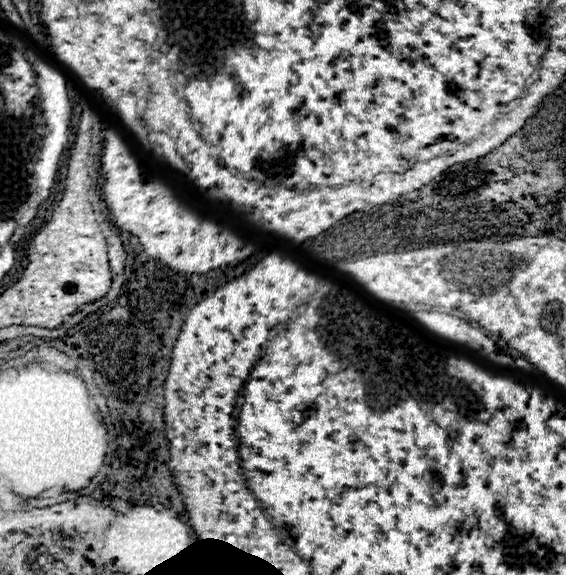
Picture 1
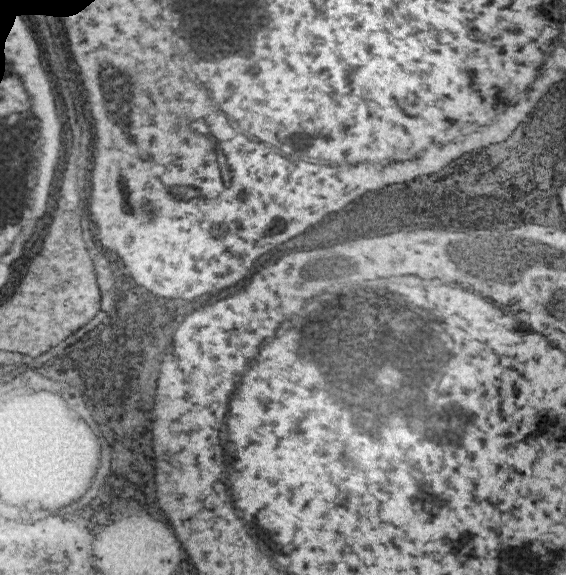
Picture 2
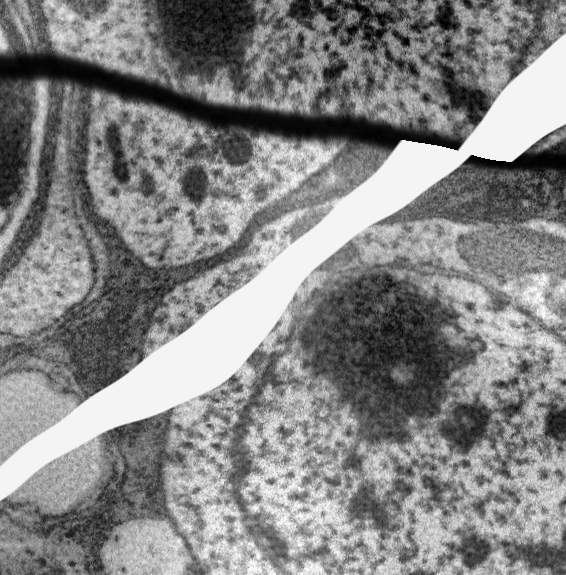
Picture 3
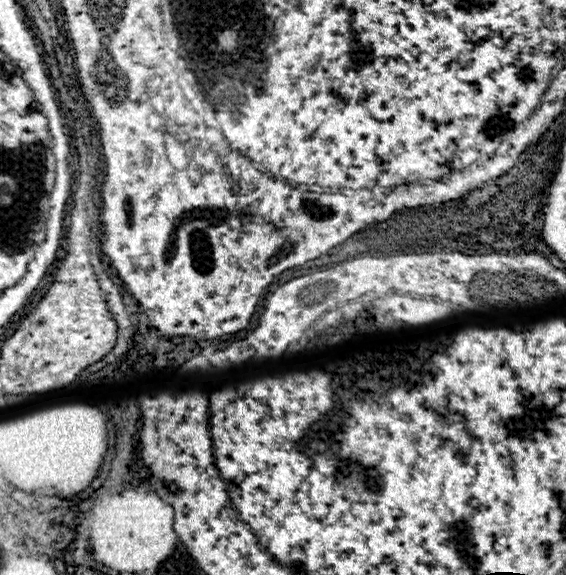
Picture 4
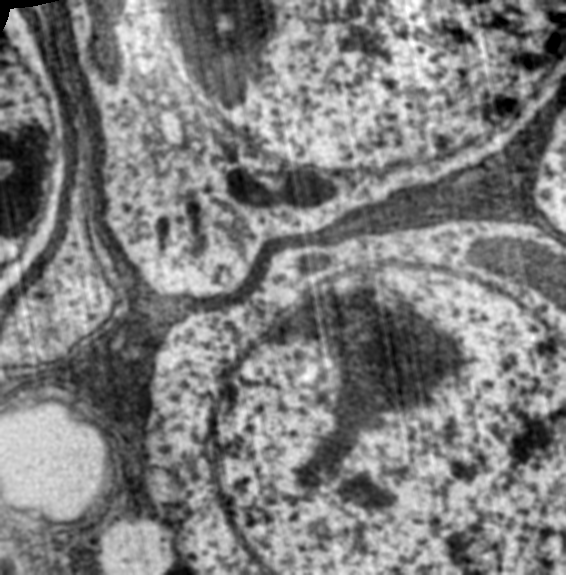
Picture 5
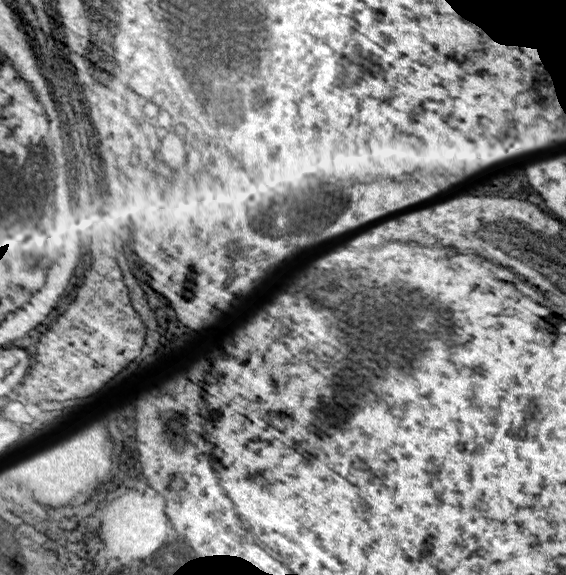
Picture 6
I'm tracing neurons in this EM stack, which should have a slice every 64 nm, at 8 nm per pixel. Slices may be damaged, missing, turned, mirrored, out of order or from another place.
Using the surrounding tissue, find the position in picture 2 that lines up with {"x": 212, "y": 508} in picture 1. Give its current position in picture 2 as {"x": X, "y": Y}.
{"x": 201, "y": 524}

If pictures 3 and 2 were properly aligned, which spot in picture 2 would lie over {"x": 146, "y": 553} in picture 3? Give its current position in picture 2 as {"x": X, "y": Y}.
{"x": 138, "y": 550}

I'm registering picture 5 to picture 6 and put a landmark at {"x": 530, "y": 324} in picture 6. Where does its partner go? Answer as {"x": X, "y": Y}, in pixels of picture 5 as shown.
{"x": 531, "y": 348}

